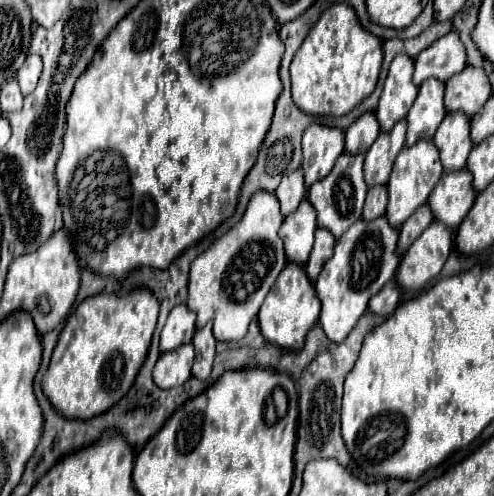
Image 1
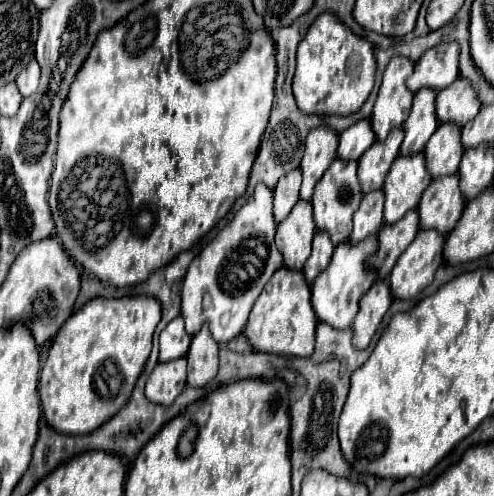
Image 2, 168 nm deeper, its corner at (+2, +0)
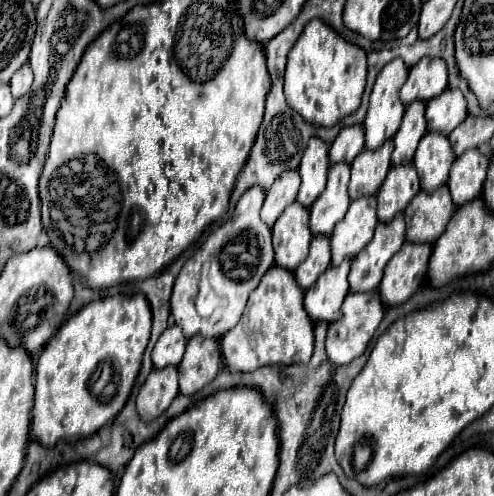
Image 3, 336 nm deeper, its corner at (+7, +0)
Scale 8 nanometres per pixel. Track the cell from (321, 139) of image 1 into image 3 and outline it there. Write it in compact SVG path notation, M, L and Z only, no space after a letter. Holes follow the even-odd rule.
M312 137L308 143L308 149L302 155L302 163L298 167L298 173L302 177L302 185L298 191L298 203L306 209L316 201L316 197L326 187L326 173L330 167L328 159L328 147L318 137Z

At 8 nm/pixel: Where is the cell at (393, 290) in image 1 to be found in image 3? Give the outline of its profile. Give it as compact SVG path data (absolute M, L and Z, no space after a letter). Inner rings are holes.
M378 291L348 293L344 299L344 305L342 305L342 313L344 313L342 319L332 323L328 327L328 335L326 335L326 353L334 365L348 365L352 359L360 357L366 351L374 331L378 329L378 325L382 321L384 305L380 303Z

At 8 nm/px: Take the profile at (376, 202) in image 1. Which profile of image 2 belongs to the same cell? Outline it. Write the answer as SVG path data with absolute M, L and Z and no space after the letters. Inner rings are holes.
M371 191L363 195L361 207L355 213L351 241L353 243L363 241L367 235L379 231L381 225L383 225L383 191Z

